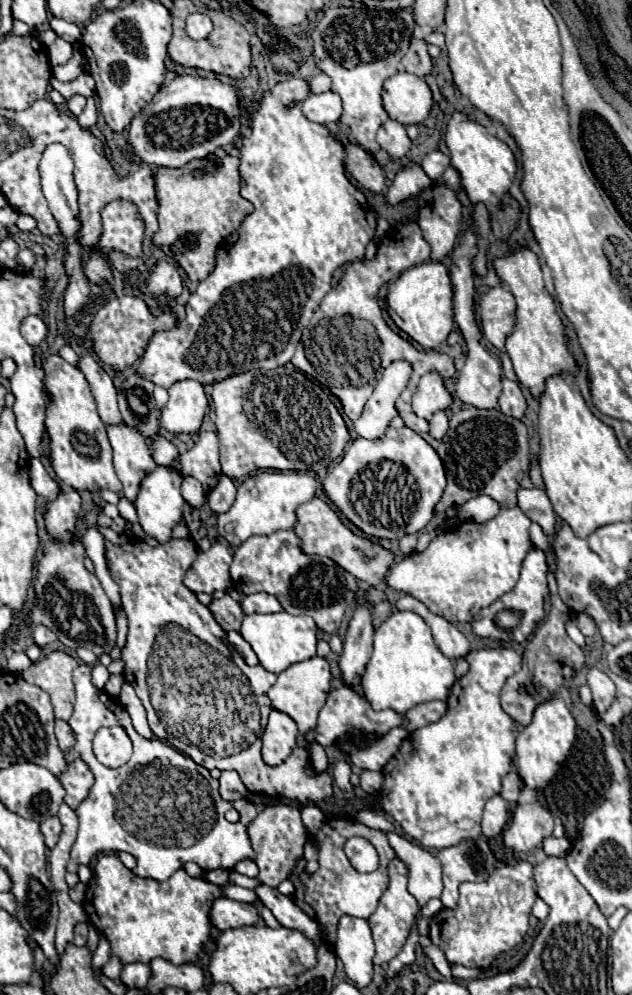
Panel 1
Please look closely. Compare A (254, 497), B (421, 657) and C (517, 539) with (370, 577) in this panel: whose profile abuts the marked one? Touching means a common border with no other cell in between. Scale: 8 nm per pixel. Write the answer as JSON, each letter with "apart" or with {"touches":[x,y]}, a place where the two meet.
{"A":{"touches":[297,509]},"B":"apart","C":{"touches":[387,571]}}

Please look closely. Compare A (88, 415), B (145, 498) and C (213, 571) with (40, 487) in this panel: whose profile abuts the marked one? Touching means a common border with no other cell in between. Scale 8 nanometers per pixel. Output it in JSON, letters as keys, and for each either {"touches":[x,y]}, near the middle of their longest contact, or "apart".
{"A":{"touches":[55,477]},"B":"apart","C":"apart"}

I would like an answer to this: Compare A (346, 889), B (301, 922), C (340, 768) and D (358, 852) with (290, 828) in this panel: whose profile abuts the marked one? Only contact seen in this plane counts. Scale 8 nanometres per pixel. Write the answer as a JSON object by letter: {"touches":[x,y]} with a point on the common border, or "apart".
{"A":{"touches":[294,866]},"B":{"touches":[266,885]},"C":"apart","D":"apart"}

